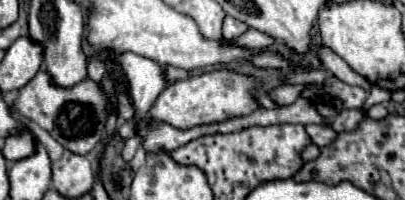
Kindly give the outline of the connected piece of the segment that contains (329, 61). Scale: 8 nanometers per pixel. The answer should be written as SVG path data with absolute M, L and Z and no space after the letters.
M321 48L321 54L319 54L319 58L323 60L323 66L329 70L329 72L333 72L333 76L335 78L339 78L341 82L345 82L345 84L351 84L351 86L361 86L363 90L367 90L369 92L369 88L371 88L371 84L363 78L363 76L359 76L357 72L353 72L339 56L335 56L329 48Z

